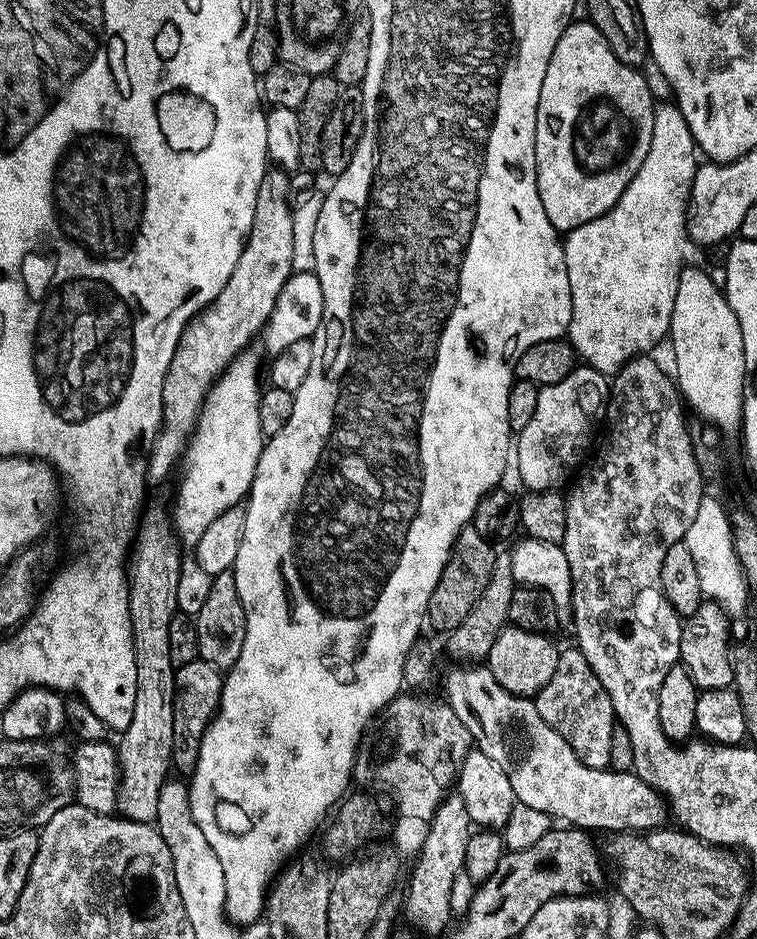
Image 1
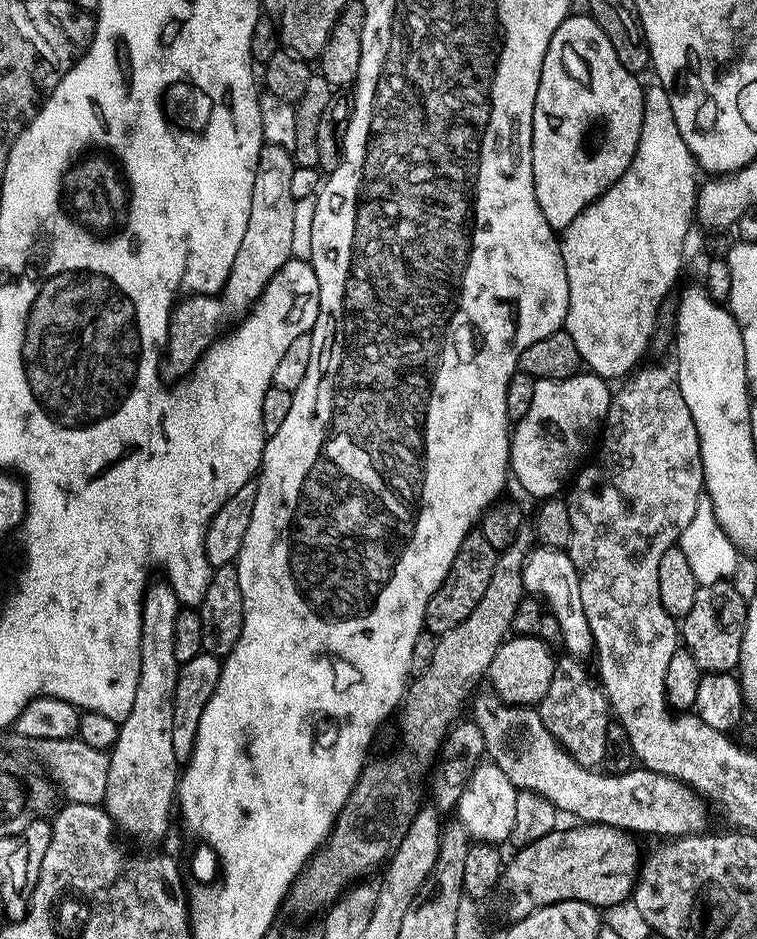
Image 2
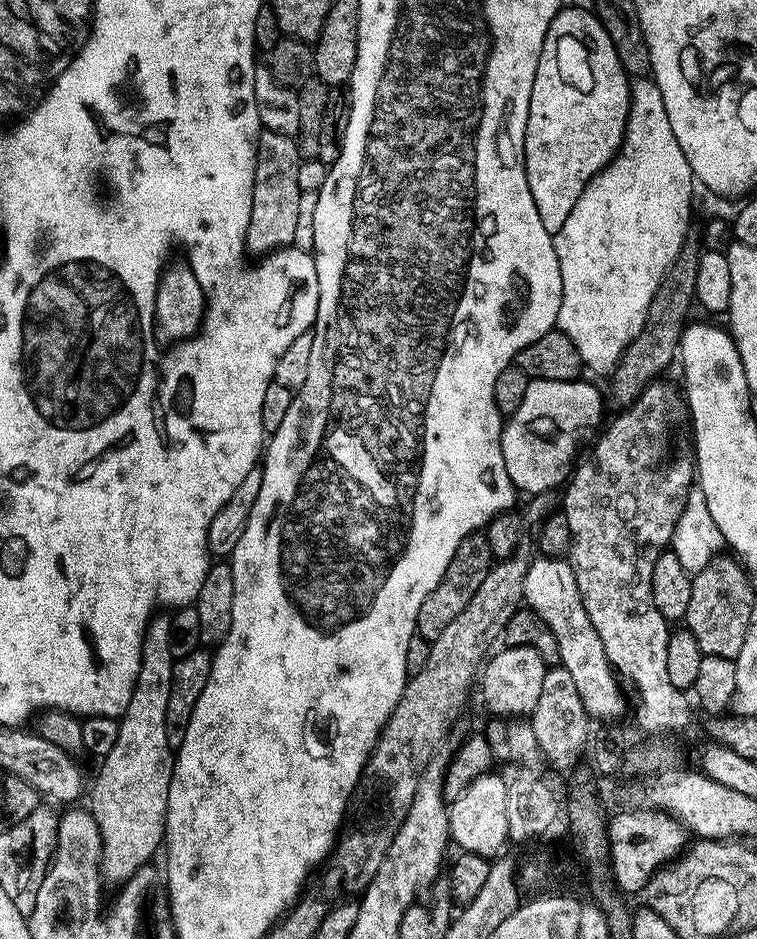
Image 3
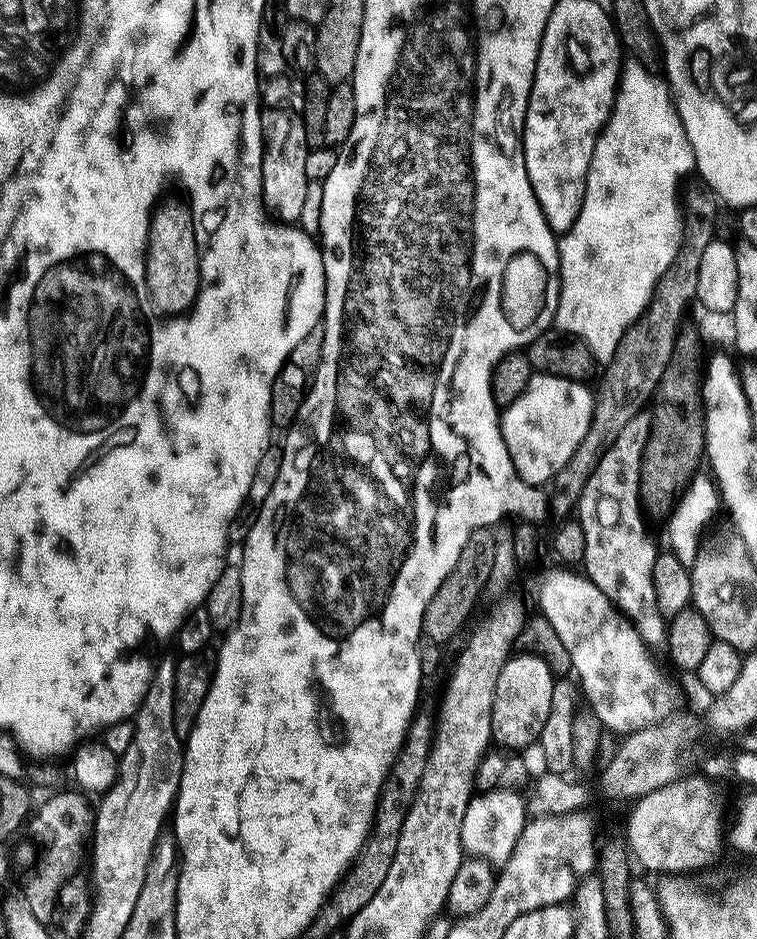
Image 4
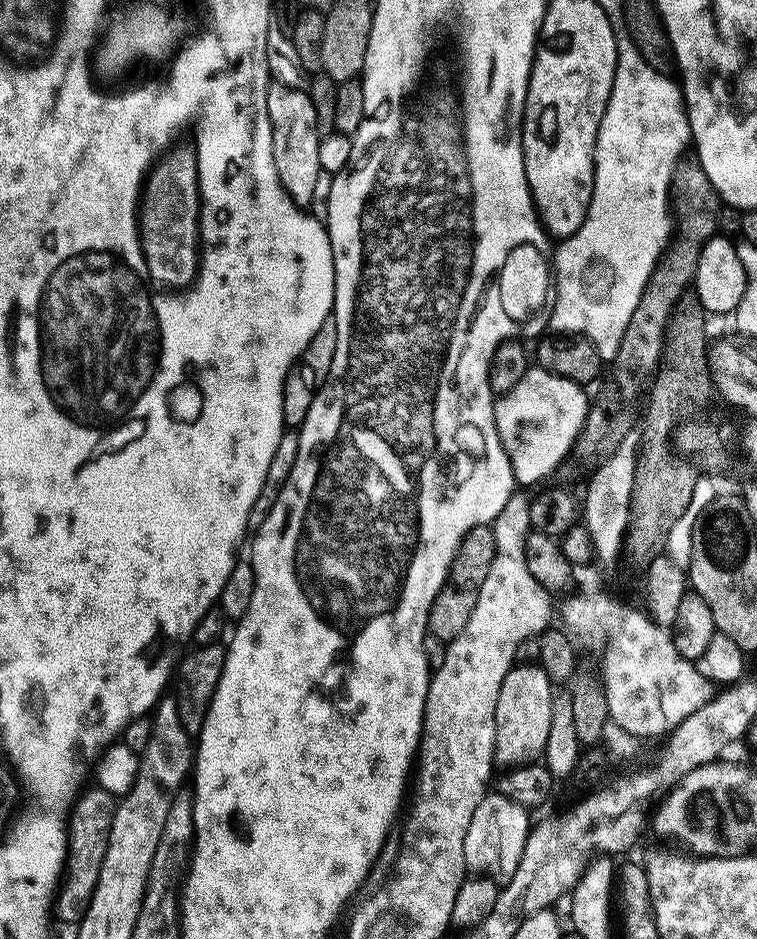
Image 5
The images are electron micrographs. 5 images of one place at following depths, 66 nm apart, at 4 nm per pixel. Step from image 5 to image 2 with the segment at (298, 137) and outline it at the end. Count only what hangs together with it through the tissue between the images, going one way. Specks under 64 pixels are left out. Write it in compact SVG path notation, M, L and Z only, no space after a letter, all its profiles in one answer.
M265 143L260 150L260 157L256 163L256 177L254 178L254 190L250 198L250 218L246 222L246 234L242 246L232 263L232 269L228 275L228 281L224 283L224 289L228 292L225 296L222 292L218 298L208 294L208 320L200 320L200 328L216 328L219 333L225 331L226 326L220 323L220 316L224 316L224 304L228 304L228 312L232 312L236 318L243 317L249 311L251 305L255 304L263 294L264 288L278 274L278 270L286 261L293 259L291 254L291 243L293 241L294 212L297 202L291 193L291 183L296 170L296 162L292 159L291 151L282 146Z

